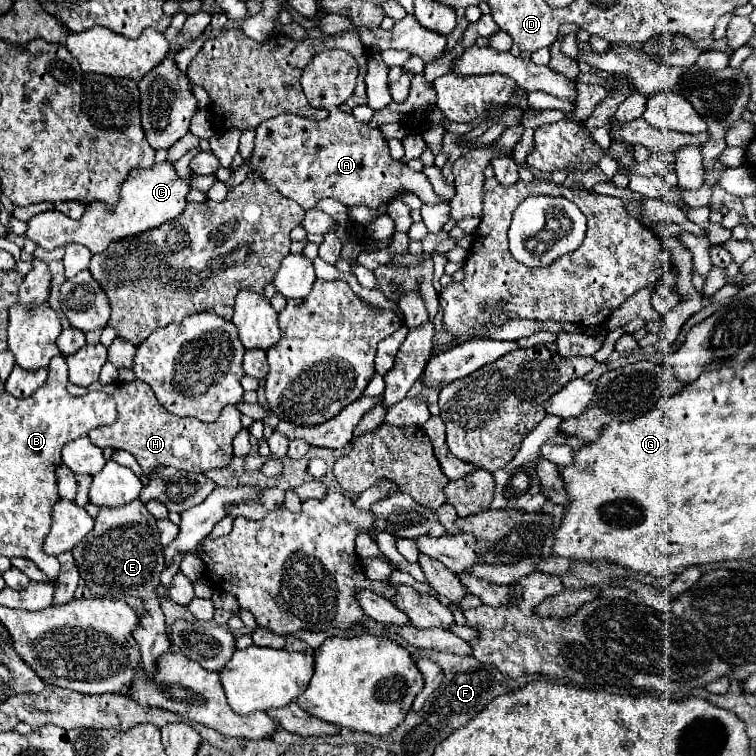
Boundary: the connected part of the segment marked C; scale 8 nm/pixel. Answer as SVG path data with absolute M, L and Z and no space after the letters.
M162 162L152 168L136 168L128 174L126 182L122 182L120 200L116 206L108 208L98 202L92 202L86 206L86 212L80 220L72 220L62 212L48 210L48 212L36 214L28 222L26 236L38 246L42 246L44 250L54 250L58 246L66 246L74 242L74 244L86 246L92 254L100 254L108 248L110 242L124 240L130 236L140 236L152 228L158 228L168 220L178 218L178 214L182 214L186 206L188 192L190 192L188 182L176 176L176 170L170 162Z

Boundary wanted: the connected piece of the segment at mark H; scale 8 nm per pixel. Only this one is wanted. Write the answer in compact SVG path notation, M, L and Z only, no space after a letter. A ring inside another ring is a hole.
M134 380L130 384L114 382L114 384L100 384L94 382L90 386L76 386L68 384L68 392L72 396L82 396L90 390L104 390L108 392L118 404L118 420L112 426L94 428L88 432L88 438L98 448L112 448L112 450L126 450L130 452L136 462L140 464L144 474L150 474L156 466L174 466L186 472L208 472L212 468L226 468L232 460L232 438L242 430L240 412L234 406L226 406L220 418L212 424L198 422L194 418L178 418L164 410L158 402L154 390L142 382Z

